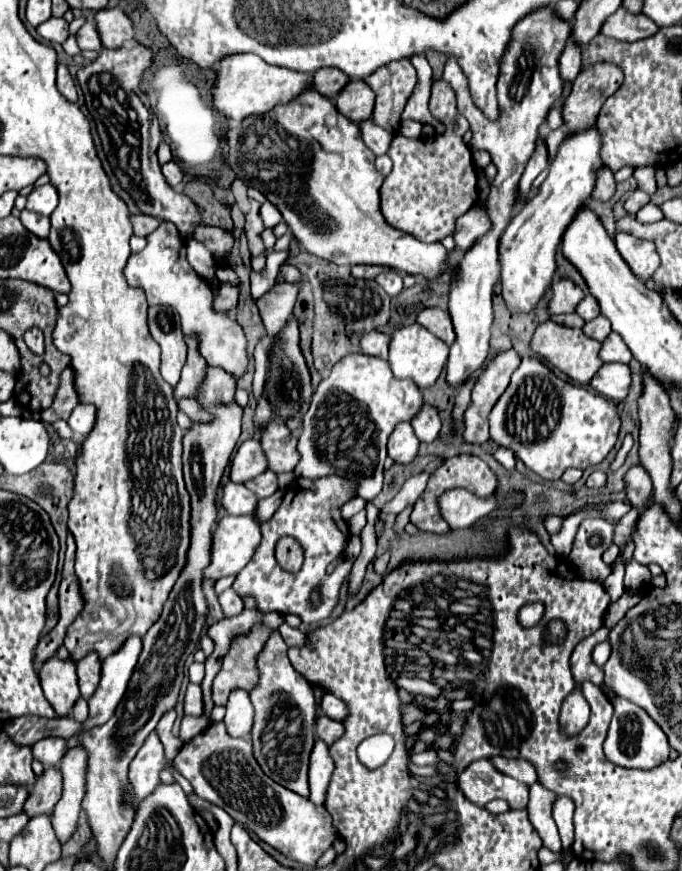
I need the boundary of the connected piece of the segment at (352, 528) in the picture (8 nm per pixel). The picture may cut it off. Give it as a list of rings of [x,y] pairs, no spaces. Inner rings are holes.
[[[363,509],[347,522],[350,534],[360,536],[361,530],[364,528],[366,521],[366,510]]]

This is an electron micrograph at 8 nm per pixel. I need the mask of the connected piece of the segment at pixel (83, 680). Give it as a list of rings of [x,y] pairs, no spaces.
[[[89,652],[77,662],[77,676],[79,676],[81,696],[89,698],[95,692],[101,678],[101,660],[97,652]]]

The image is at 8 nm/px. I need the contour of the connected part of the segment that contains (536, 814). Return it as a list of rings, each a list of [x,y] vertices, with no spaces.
[[[535,782],[531,786],[527,812],[529,812],[529,820],[535,826],[537,834],[543,838],[543,846],[553,852],[559,852],[562,844],[555,820],[551,816],[551,806],[555,800],[557,800],[555,792],[547,790],[541,782]]]

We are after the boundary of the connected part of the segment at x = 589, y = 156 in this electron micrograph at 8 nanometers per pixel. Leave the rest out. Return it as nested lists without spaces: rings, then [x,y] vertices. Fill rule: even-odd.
[[[597,126],[587,128],[587,132],[575,132],[565,136],[559,146],[555,160],[549,166],[549,176],[541,184],[535,198],[531,198],[519,214],[515,214],[501,236],[499,256],[501,256],[501,282],[503,298],[513,312],[529,312],[535,308],[539,298],[545,294],[547,286],[555,278],[555,252],[567,230],[583,204],[591,198],[595,188],[595,178],[599,168],[605,168],[601,156],[601,134]]]

